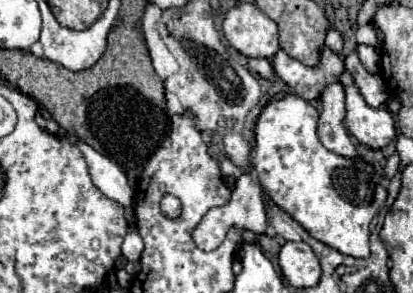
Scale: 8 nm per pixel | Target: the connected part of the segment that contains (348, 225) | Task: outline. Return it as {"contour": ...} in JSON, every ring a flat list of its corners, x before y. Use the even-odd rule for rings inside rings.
{"contour":[[326,46,322,48,322,62,316,68,304,66,300,62,290,57,284,50,280,50,276,56,272,58,273,69,276,75,285,82,290,92,284,100,272,100,260,114,256,126,254,126,254,138,256,138,256,146,254,146,254,164,252,164,252,172,250,174,242,174,236,182,234,194,230,198,230,202,222,208,212,208,208,210,208,214,204,214,204,218,200,220,200,224,194,228,192,238,196,242,196,246,200,250,214,250,222,244,226,230,240,228,240,230,250,230,254,234,264,234,266,232,266,210,264,210,264,196,270,196,282,210,286,210,296,222,300,222,300,226,316,240,328,244,330,248,352,256,352,258,368,258,370,256,370,222,372,218,378,214,378,210,384,206,386,202,386,188,382,186,382,172,376,170,372,164,368,164,362,158,346,158,346,156,338,156,330,150,326,150,322,146,322,142,318,140,316,134,316,124,318,124,318,110,316,106,312,106,312,101,319,98,329,83,338,82,342,70,344,70,344,62,340,56,336,56,334,52,330,52]]}

